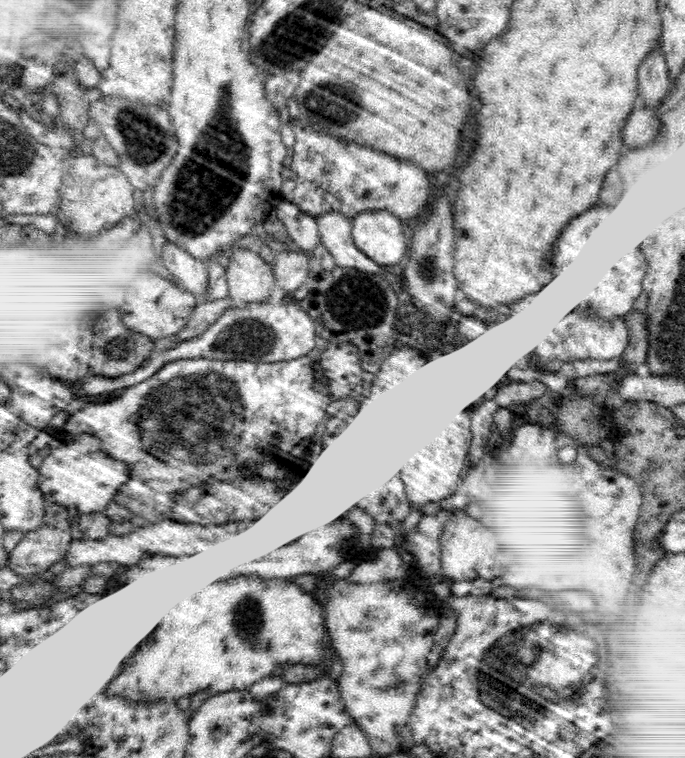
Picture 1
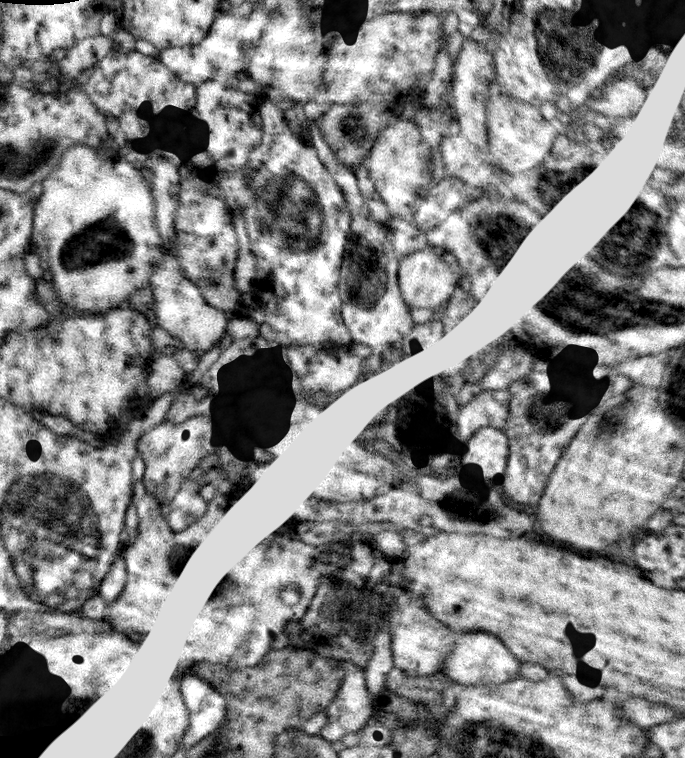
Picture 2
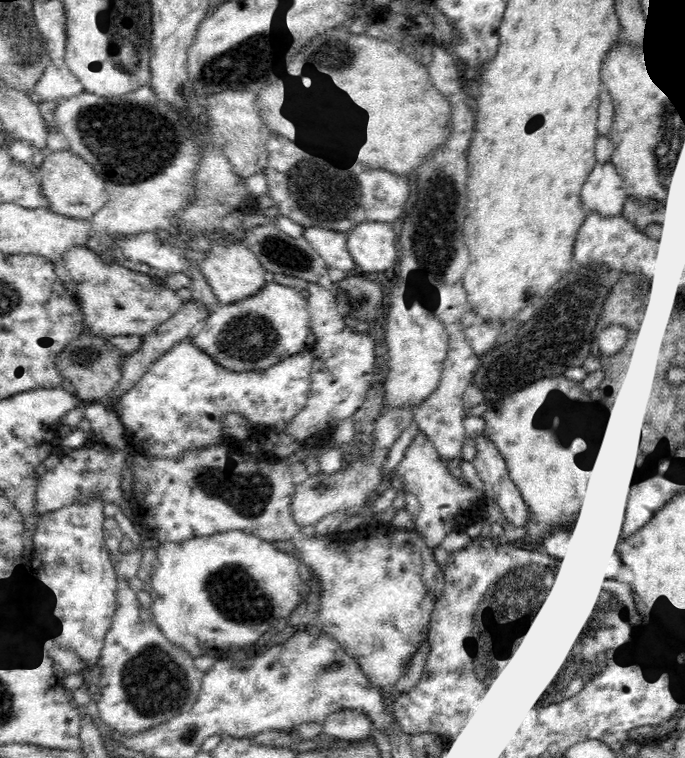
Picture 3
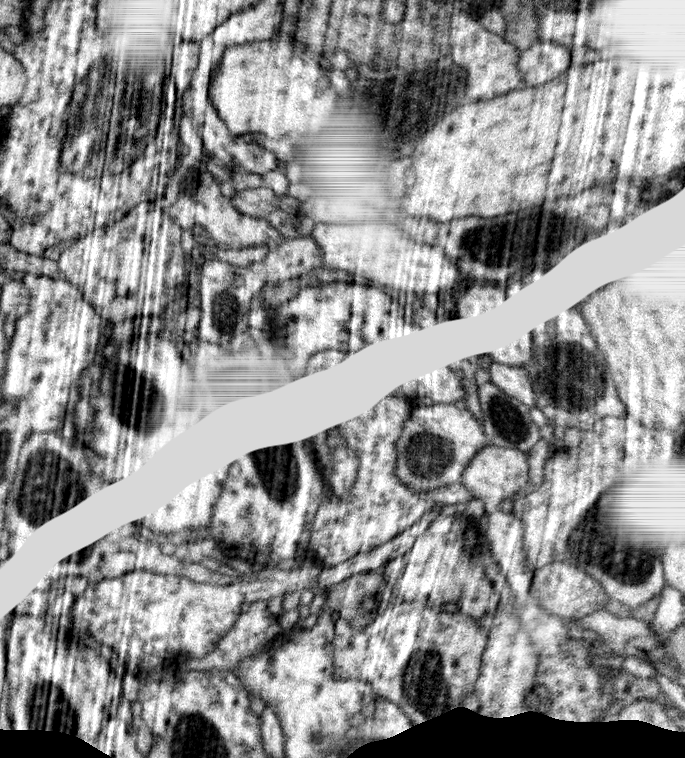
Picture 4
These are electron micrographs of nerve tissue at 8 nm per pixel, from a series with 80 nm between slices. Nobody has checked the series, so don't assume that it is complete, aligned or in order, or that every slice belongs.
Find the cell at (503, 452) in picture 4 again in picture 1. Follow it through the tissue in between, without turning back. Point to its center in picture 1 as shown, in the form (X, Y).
(250, 278)

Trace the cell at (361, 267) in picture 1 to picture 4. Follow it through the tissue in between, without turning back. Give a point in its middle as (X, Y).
(513, 380)

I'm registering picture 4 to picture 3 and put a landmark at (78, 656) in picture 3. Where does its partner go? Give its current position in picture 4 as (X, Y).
(91, 611)

